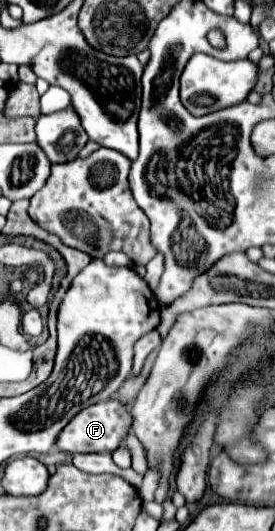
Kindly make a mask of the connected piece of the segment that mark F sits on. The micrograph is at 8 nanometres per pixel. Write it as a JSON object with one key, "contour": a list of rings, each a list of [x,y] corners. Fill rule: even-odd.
{"contour":[[[108,399],[96,405],[90,405],[82,409],[78,415],[72,417],[72,421],[60,431],[56,439],[56,447],[64,453],[102,453],[102,451],[114,451],[122,445],[124,435],[128,433],[132,425],[132,417],[128,409],[118,399]]]}

